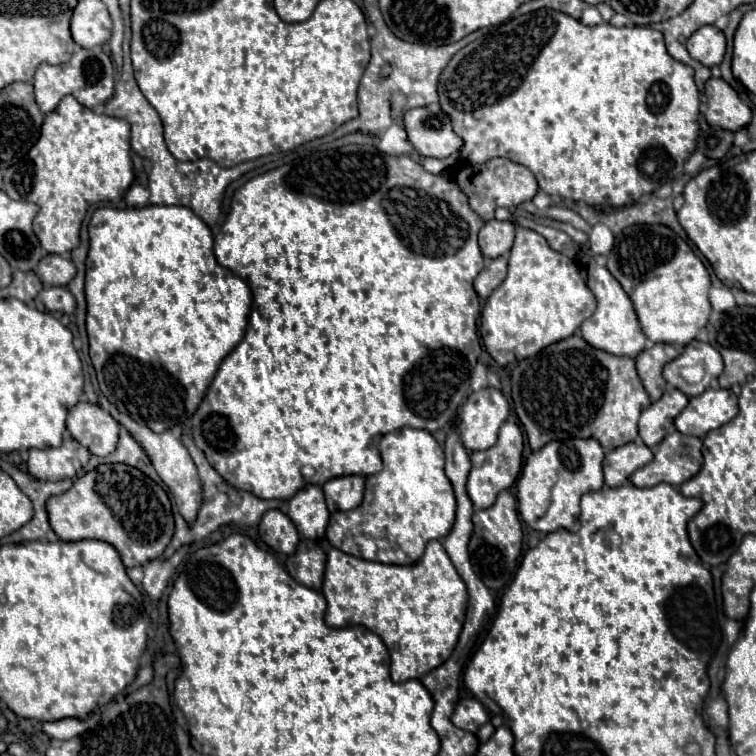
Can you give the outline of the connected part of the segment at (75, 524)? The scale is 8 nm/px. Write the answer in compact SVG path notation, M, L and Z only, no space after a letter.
M100 465L74 481L68 493L48 499L48 517L62 541L98 539L116 547L126 567L144 565L164 553L174 535L172 505L166 491L128 465Z

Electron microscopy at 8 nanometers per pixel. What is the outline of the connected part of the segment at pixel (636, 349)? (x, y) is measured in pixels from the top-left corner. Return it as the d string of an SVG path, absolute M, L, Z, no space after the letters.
M594 259L588 261L586 265L586 283L594 291L598 307L590 319L586 319L580 327L582 337L596 349L608 351L612 355L626 355L626 357L636 357L638 353L644 351L646 347L646 335L640 329L636 311L632 307L630 297L622 289L622 285L610 275L606 267L600 267Z

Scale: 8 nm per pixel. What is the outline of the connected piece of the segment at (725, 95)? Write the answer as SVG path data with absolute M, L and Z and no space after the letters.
M710 79L704 95L708 97L706 121L710 127L740 131L752 121L752 109L724 79Z

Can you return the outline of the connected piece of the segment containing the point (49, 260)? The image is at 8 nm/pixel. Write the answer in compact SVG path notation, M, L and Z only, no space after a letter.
M46 255L40 261L36 275L42 279L44 285L66 287L72 281L72 277L76 275L76 267L70 259L62 257L62 255Z

